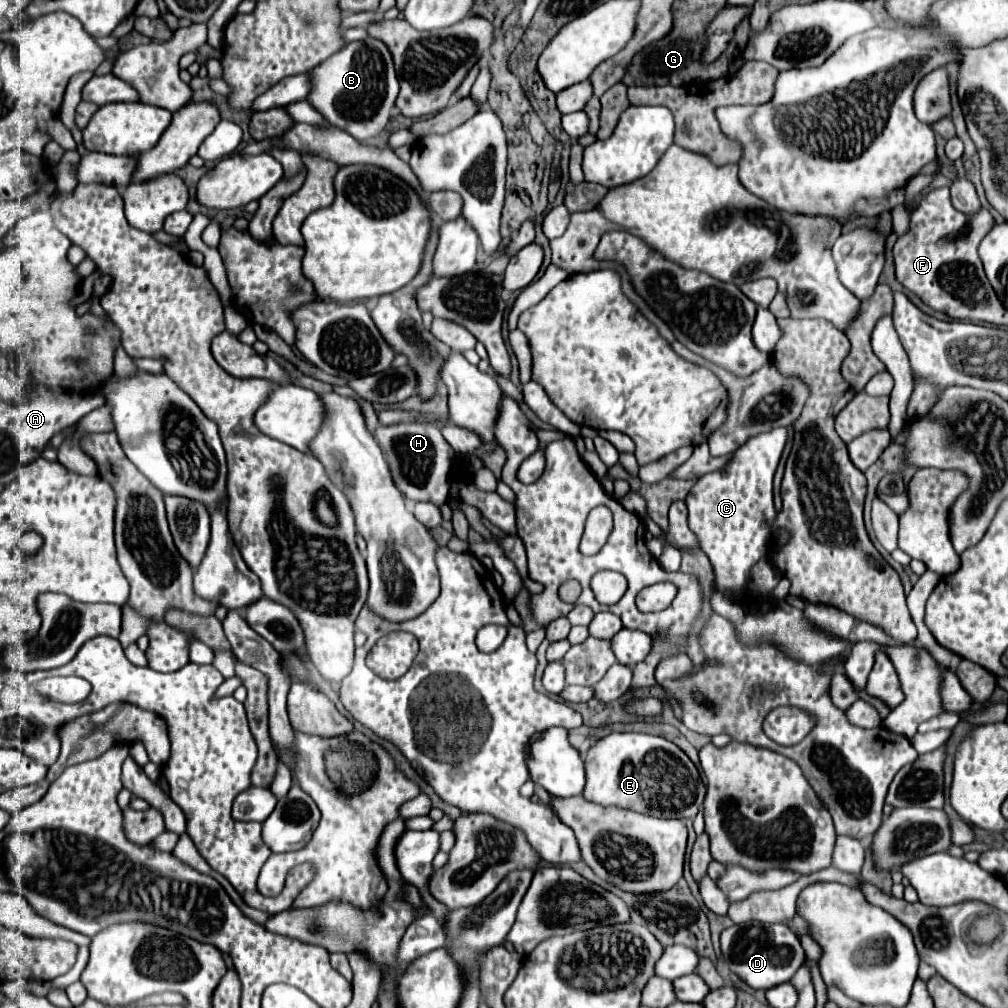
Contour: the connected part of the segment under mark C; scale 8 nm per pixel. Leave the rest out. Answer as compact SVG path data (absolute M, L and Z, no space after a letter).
M776 427L769 433L751 437L735 451L731 463L723 471L703 475L685 499L689 507L689 527L713 565L715 589L725 595L735 595L735 591L745 585L749 569L767 553L771 523L777 517L773 478L787 439L786 427Z

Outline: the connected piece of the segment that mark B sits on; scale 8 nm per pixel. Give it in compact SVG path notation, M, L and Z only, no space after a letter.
M375 37L347 43L347 47L343 47L339 53L331 55L311 71L311 83L315 83L309 93L313 107L323 113L323 117L333 127L351 133L351 137L355 137L357 141L377 137L385 129L399 95L393 57L387 45L383 41L377 41Z

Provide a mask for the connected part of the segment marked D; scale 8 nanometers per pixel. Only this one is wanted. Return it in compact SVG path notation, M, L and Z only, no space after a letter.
M779 923L731 925L721 933L721 949L727 967L753 989L767 991L779 983L785 983L805 963L805 951L799 937L787 925Z

